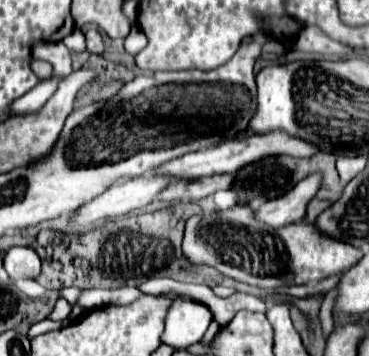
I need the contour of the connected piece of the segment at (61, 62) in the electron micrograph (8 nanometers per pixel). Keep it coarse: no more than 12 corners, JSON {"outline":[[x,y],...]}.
{"outline":[[40,43],[32,57],[48,61],[54,75],[72,73],[64,43]]}

